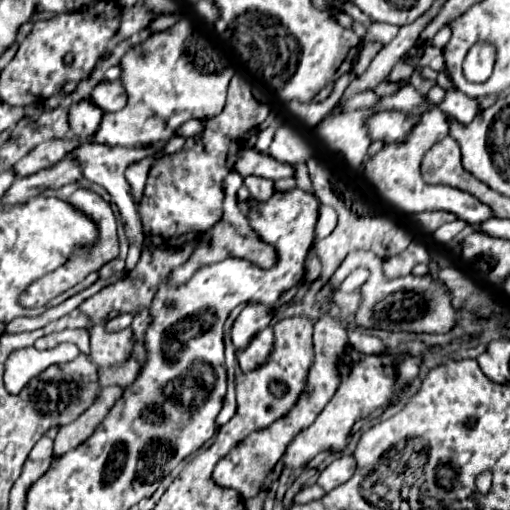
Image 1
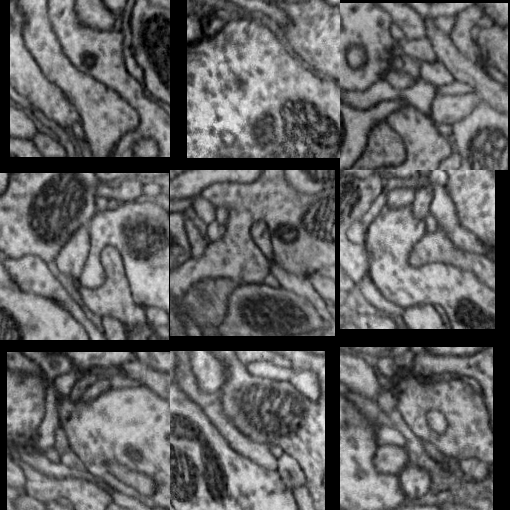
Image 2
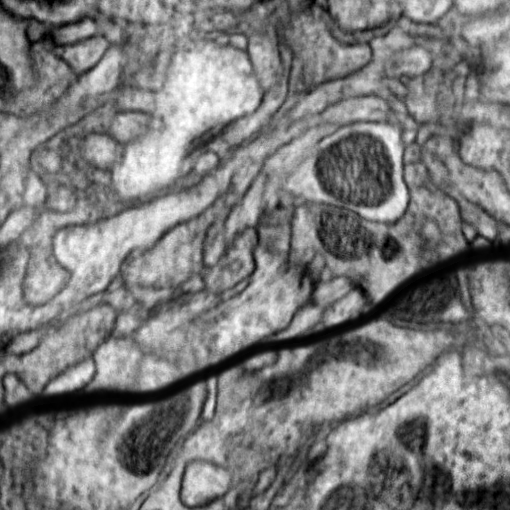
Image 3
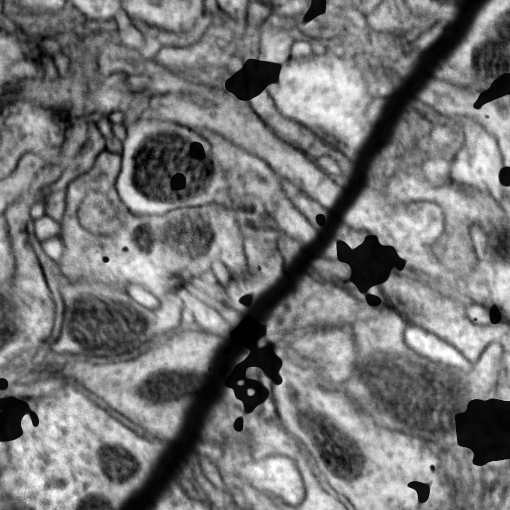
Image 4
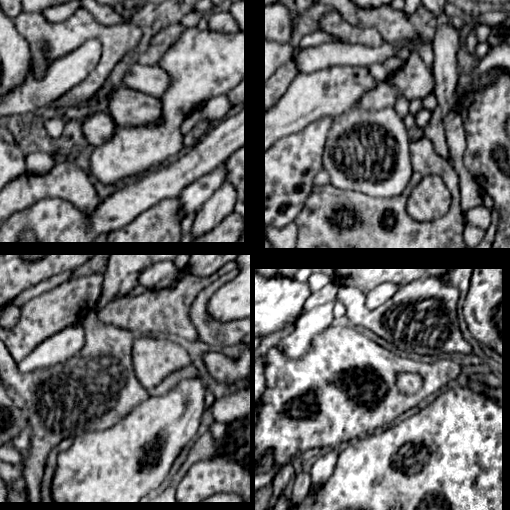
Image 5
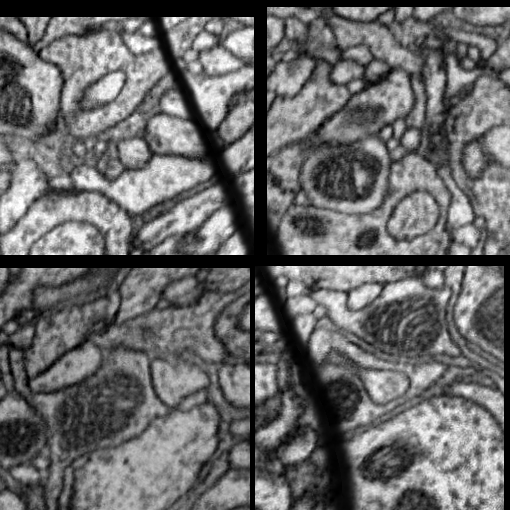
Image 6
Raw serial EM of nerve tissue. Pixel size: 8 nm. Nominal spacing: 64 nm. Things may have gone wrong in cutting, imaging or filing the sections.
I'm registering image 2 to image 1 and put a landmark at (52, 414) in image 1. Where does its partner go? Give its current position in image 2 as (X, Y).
(278, 430)

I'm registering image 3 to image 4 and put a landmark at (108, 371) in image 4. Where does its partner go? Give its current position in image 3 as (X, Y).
(419, 338)

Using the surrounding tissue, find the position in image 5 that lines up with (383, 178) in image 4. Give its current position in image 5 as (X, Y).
(92, 177)

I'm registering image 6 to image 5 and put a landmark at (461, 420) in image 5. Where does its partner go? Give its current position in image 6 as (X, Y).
(447, 423)

